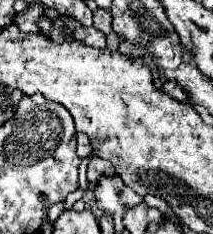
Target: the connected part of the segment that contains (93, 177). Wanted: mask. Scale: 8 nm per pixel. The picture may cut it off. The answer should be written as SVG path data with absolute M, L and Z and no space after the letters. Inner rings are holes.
M93 155L91 161L89 161L89 167L87 167L89 183L95 185L99 181L99 177L103 177L103 175L115 175L115 169L111 167L111 163L107 163L107 161L99 159L97 155Z

